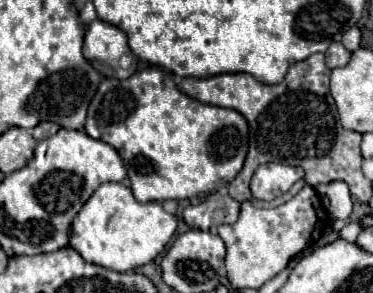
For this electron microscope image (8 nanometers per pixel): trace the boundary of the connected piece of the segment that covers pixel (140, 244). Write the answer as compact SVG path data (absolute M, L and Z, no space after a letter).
M118 182L102 184L82 206L72 222L70 246L92 264L128 272L132 268L152 262L172 240L176 232L176 216L164 212L158 202L140 204L132 196L132 190Z

